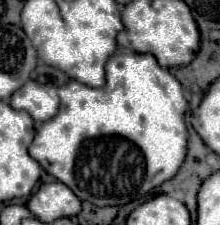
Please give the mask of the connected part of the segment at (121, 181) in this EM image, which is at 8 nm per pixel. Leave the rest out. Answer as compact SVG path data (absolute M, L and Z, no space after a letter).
M115 53L109 57L105 71L107 83L99 89L87 87L79 81L65 83L59 91L61 105L57 115L39 127L29 145L29 155L33 155L49 175L65 183L79 199L91 201L99 207L125 205L133 199L141 199L153 187L171 179L179 171L187 153L187 99L181 83L163 69L153 55L141 53Z

